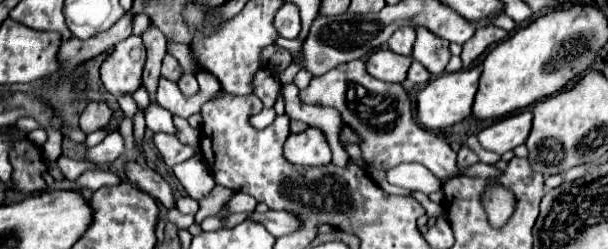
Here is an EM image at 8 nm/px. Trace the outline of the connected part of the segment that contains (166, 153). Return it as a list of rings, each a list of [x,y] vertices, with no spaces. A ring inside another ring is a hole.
[[[157,132],[155,138],[153,138],[159,154],[163,156],[163,162],[167,166],[175,166],[191,156],[197,154],[197,148],[191,148],[191,146],[185,146],[177,140],[175,134],[167,134],[167,132]]]

